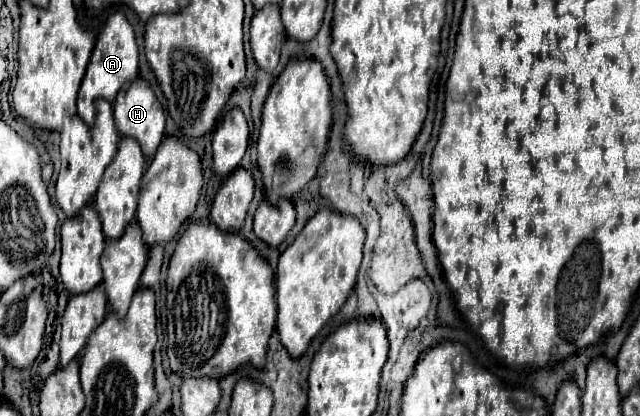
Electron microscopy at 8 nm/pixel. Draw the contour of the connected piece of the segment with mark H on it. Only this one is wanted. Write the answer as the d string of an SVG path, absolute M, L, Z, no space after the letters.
M138 75L138 79L134 79L134 83L130 83L130 87L126 87L126 91L122 91L122 95L118 95L118 99L114 101L114 121L116 121L116 127L120 131L120 135L128 135L128 137L134 137L144 155L146 157L152 157L158 149L158 145L162 143L164 139L164 125L166 125L166 115L164 115L164 109L160 105L160 101L156 99L150 83L146 79L142 79Z

